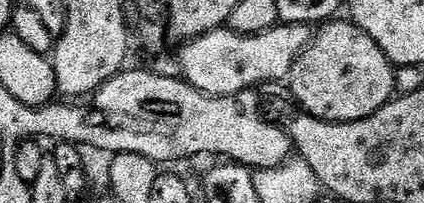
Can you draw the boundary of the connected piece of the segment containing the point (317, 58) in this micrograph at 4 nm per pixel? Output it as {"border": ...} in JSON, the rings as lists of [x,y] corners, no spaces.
{"border":[[[330,20],[317,27],[302,55],[290,69],[288,90],[307,114],[325,122],[364,120],[395,97],[394,63],[384,56],[380,44],[353,21]]]}

